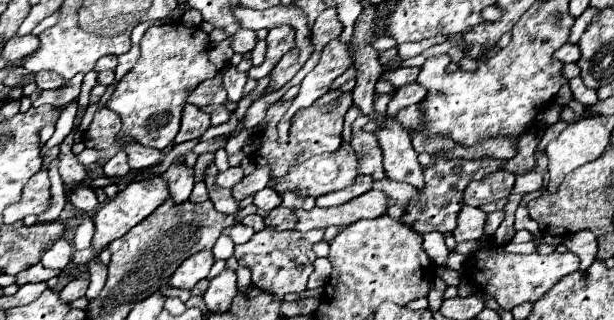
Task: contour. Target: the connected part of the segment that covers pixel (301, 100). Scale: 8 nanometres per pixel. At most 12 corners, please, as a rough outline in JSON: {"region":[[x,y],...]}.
{"region":[[331,41],[315,69],[277,123],[279,141],[289,137],[291,117],[329,91],[351,67],[347,45]]}

